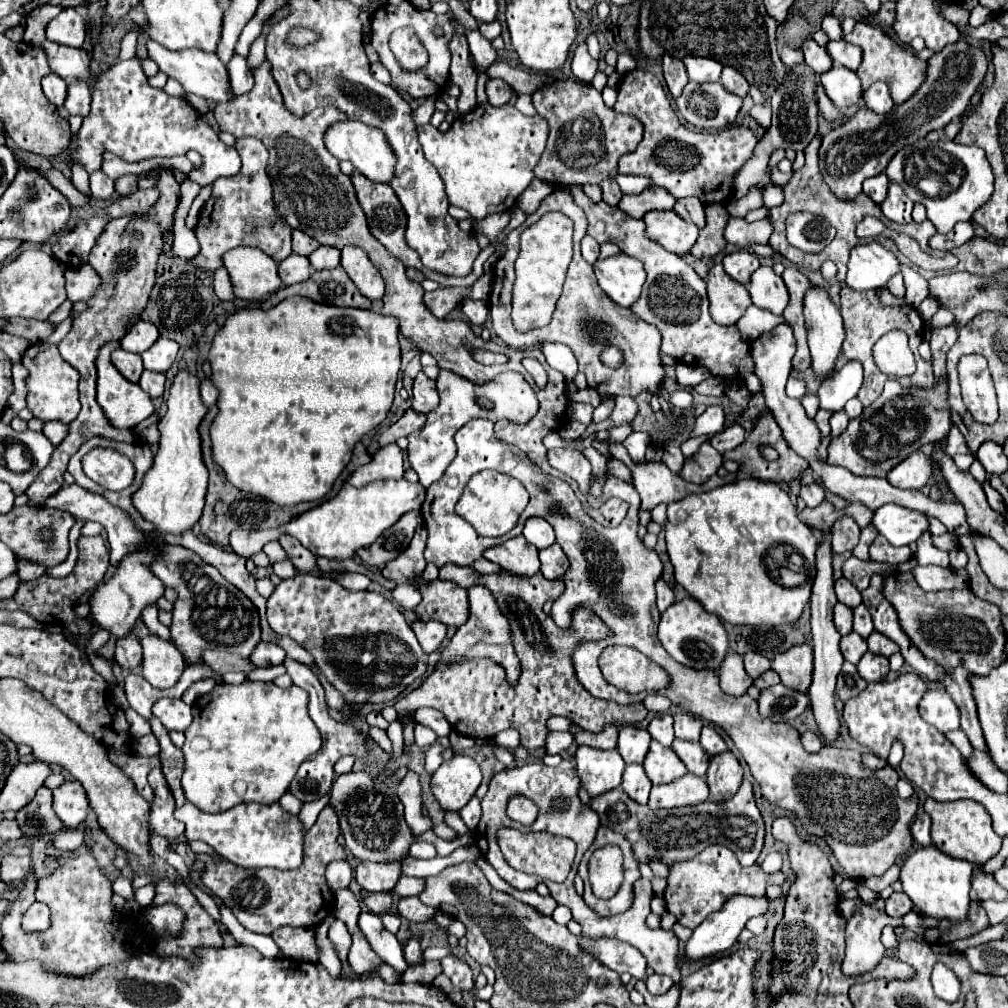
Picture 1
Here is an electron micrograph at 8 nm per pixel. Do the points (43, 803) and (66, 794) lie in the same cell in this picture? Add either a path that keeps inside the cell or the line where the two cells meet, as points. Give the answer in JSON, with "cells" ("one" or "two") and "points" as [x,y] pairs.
{"cells":"two","points":[[52,791],[53,809],[55,810],[55,813],[59,816],[59,819],[61,819],[61,821],[63,822],[64,828]]}

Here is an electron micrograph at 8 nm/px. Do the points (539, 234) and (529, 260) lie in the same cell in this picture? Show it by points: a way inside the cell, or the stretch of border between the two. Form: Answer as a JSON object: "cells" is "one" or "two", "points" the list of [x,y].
{"cells":"one","points":[[543,252]]}

